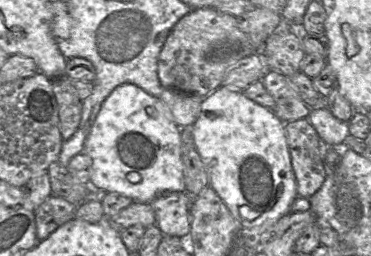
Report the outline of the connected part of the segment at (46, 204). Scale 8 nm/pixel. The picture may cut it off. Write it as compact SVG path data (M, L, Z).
M50 195L36 210L36 235L45 240L61 225L76 217L78 205Z

